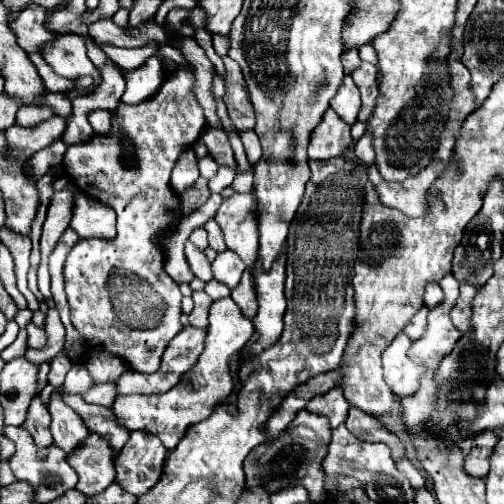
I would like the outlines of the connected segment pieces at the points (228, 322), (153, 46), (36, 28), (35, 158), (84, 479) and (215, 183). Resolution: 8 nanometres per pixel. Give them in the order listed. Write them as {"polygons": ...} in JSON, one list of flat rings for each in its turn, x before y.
{"polygons":[[[231,296,213,302,208,320,209,328,207,328,205,350,203,350,197,366,193,366,193,370,185,372,181,376,181,382,173,390,169,390,169,394,117,396,117,400,113,404,113,412,117,416,119,426,123,426,129,432,145,430,145,432,157,436,171,450,185,436,185,430,189,426,209,418,215,404,231,394,233,380,231,380,231,370,229,370,229,358,249,342,249,338,253,336,253,324,247,316,243,316,241,308,233,302]],[[149,42,141,48,117,48,117,46,111,46,111,44,103,44,101,50,111,56,111,60,115,64,119,64,121,68,125,70,137,70,141,68,151,56,157,54,159,50,159,44,157,42]],[[29,6,29,10,23,10,15,22,11,22,11,28,17,36,19,46,33,54,41,52,47,42,55,38,53,32,47,30,47,12,41,10,41,6]],[[57,140,57,142,53,142,53,146,47,146,45,150,39,150,33,154,31,156,31,166,33,166,31,176,39,180,41,174,45,174,45,170,49,170,51,166,61,166,65,150,67,150,67,146,61,140]],[[91,432,91,438,83,446,79,446,75,454,69,456,67,462,79,474,79,482,75,488,87,498,95,496,97,492,103,492,107,484,115,480,111,448,101,436,93,432]],[[233,168,217,170,217,174,209,180,209,190,211,190,211,192,221,192,223,188,231,186,233,178,235,178,235,170,233,170]]]}

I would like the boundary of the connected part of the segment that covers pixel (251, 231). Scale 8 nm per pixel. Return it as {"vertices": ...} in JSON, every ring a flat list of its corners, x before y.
{"vertices":[[233,194,223,200,215,214,215,222,223,232,227,248,249,268,255,264,259,250,259,230,253,208,255,200,251,194]]}

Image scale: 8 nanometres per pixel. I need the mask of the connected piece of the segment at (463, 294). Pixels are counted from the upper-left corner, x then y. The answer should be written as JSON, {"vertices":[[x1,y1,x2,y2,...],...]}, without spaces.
{"vertices":[[463,282,459,298,457,298,457,302,455,302,453,310,451,310,451,320,463,334,471,332,471,326,469,326,471,324,471,300,473,300,475,294,477,294,477,288]]}

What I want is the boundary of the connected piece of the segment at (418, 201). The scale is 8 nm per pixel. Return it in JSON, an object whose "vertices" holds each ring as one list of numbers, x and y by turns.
{"vertices":[[431,162,425,170,421,170,419,174,403,180,403,182,379,182,377,194,379,194,381,206,397,208,409,216,425,214,425,210,429,210,427,198,425,198,427,190,443,174,445,168,447,168,447,164]]}

